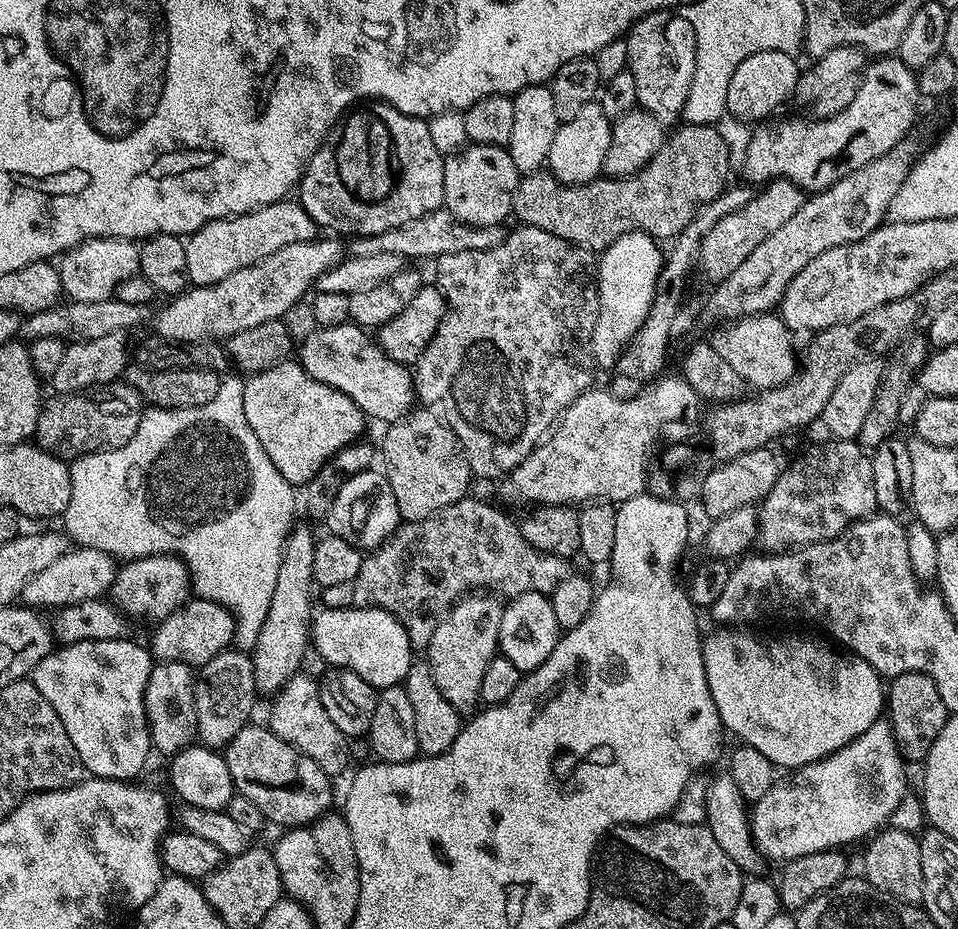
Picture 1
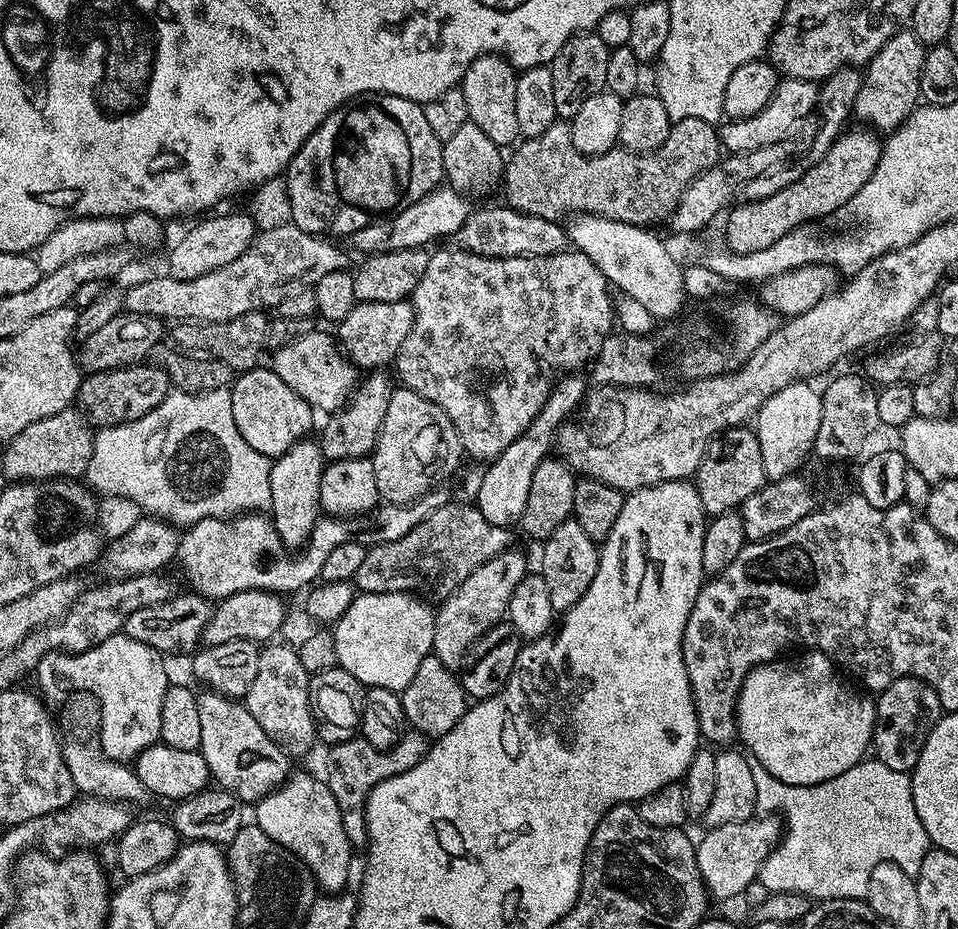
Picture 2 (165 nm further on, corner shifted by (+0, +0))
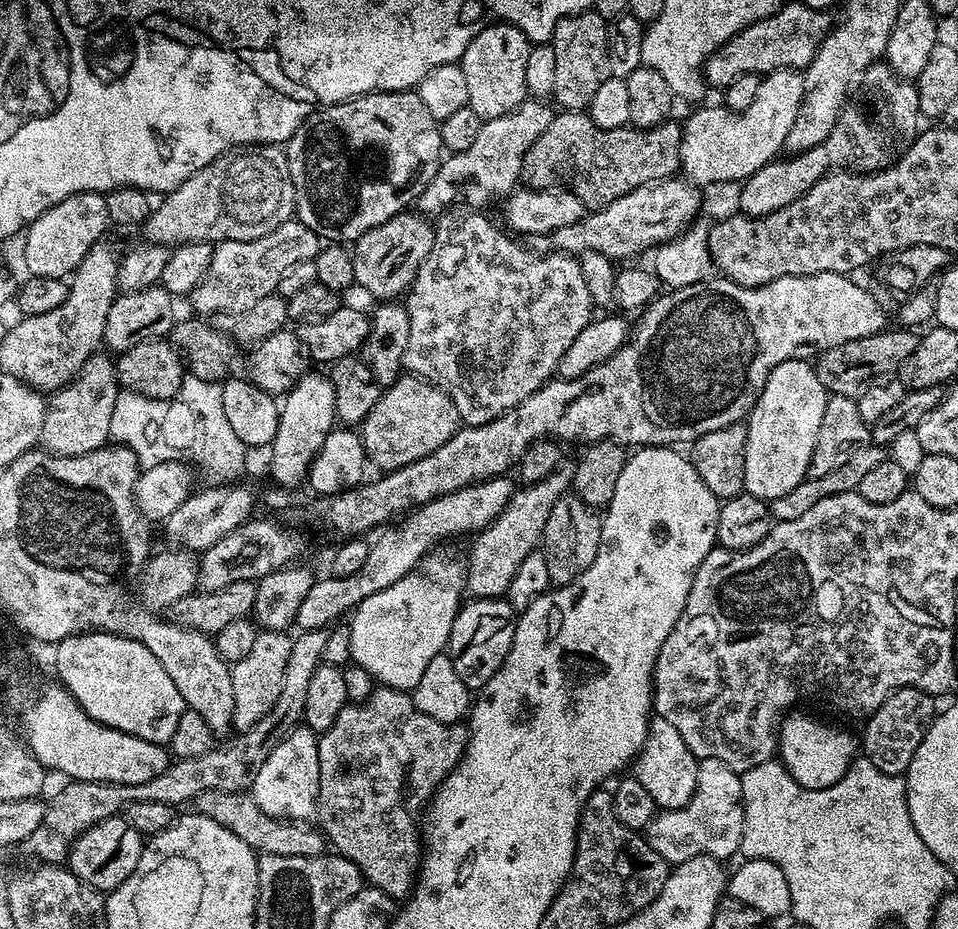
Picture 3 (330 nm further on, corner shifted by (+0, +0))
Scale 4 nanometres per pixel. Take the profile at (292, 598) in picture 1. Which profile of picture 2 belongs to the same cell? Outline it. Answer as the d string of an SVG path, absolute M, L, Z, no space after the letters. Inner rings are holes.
M305 438L290 446L286 454L272 460L270 470L270 519L278 530L278 536L290 550L299 550L312 539L312 531L322 515L320 495L322 494L322 474L324 473L325 458L315 439Z

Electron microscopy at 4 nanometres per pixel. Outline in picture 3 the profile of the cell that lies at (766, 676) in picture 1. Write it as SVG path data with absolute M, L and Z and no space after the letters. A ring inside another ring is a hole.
M788 714L778 729L778 760L803 788L834 786L858 756L858 740L840 728L823 728L808 716Z

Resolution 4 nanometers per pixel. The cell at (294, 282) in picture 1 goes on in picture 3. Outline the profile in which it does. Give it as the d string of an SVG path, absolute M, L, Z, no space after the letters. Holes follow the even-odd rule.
M529 98L510 110L510 114L484 121L482 130L478 130L478 138L467 150L453 152L441 159L439 170L426 186L426 190L422 190L422 194L416 199L415 211L425 218L445 215L451 209L448 207L460 196L460 184L464 184L465 202L472 204L468 206L484 206L480 204L494 199L495 196L507 197L521 183L520 171L526 158L526 150L530 150L530 146L534 146L534 142L542 138L553 115L551 103L540 98Z

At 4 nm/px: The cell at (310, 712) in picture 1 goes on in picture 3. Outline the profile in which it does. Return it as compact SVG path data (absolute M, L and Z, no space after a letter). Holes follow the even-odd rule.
M257 631L254 646L250 654L235 661L231 665L234 686L234 714L232 727L243 730L254 726L278 702L278 694L282 694L282 678L286 678L286 662L290 659L290 646L293 637L287 631Z

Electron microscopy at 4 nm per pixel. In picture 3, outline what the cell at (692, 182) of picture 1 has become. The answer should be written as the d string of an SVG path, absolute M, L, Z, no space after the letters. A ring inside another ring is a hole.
M560 110L553 115L550 126L546 126L542 138L526 150L526 158L522 162L520 179L529 188L552 190L561 180L563 187L573 192L582 201L585 209L605 208L610 202L622 198L622 194L630 194L638 186L655 184L658 180L667 180L677 175L680 168L680 134L679 123L665 122L656 128L619 128L618 130L602 130L594 126L587 111L569 112Z

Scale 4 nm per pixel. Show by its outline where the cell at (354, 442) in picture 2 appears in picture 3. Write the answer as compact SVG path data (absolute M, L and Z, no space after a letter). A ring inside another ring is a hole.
M380 302L375 305L376 309L371 309L368 333L362 342L362 346L353 352L351 356L335 361L330 372L330 379L334 386L334 406L336 407L336 418L344 426L363 425L364 419L374 410L374 405L378 403L378 398L388 389L393 382L401 375L402 361L406 342L410 338L410 318L407 307L400 302Z

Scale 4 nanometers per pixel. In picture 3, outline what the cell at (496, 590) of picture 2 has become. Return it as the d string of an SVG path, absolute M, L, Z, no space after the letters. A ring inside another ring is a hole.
M568 458L561 459L560 465L546 478L533 484L517 487L512 493L510 502L480 532L475 533L472 549L466 552L466 575L464 586L469 597L477 600L494 600L503 597L510 586L510 578L514 578L522 561L541 547L546 530L546 518L550 518L550 510L554 510L554 502L558 498L569 495L573 487L576 465Z

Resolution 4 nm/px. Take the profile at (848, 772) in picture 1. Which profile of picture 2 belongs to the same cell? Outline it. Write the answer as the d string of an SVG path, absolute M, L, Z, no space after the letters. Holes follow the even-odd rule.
M757 814L751 820L726 822L726 826L708 828L705 836L696 844L698 870L709 897L728 900L731 896L743 897L746 886L757 883L762 862L780 842L782 824L775 815Z

